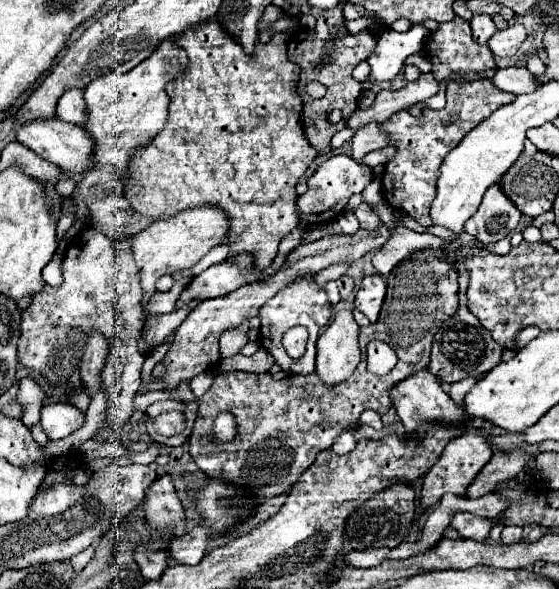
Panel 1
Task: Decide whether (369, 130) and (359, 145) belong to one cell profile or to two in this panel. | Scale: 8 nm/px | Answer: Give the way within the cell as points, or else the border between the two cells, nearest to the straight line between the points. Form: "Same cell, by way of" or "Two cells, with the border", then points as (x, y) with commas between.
Same cell, by way of (361, 138)

